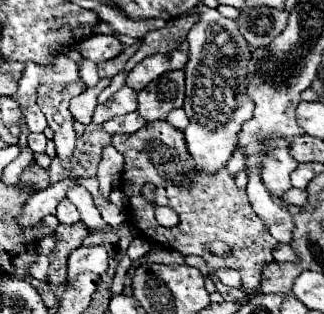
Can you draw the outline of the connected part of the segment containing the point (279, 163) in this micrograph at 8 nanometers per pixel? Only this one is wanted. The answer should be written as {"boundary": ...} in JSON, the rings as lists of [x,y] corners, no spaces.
{"boundary":[[[275,139],[267,151],[269,155],[265,155],[265,161],[261,167],[261,179],[273,197],[283,199],[285,193],[293,189],[289,175],[299,163],[289,155],[287,139]]]}

